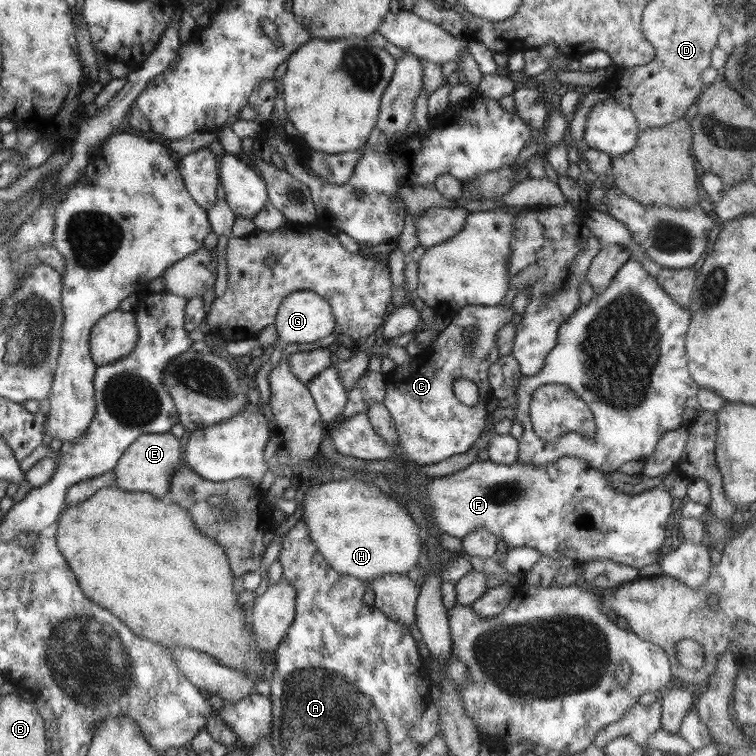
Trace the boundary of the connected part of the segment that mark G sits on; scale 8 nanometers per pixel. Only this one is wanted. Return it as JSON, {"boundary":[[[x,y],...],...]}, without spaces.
{"boundary":[[[297,291],[286,294],[275,314],[273,326],[279,340],[285,344],[298,344],[302,348],[312,347],[330,340],[334,336],[334,320],[328,302],[311,291]]]}

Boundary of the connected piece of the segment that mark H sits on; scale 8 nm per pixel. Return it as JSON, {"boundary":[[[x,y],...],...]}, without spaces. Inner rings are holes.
{"boundary":[[[353,478],[339,481],[328,479],[305,488],[298,506],[301,506],[301,521],[305,523],[307,537],[311,539],[325,563],[338,574],[367,582],[383,574],[406,576],[407,570],[421,560],[422,534],[418,526],[414,524],[400,500],[383,493],[373,483],[363,483]]]}

